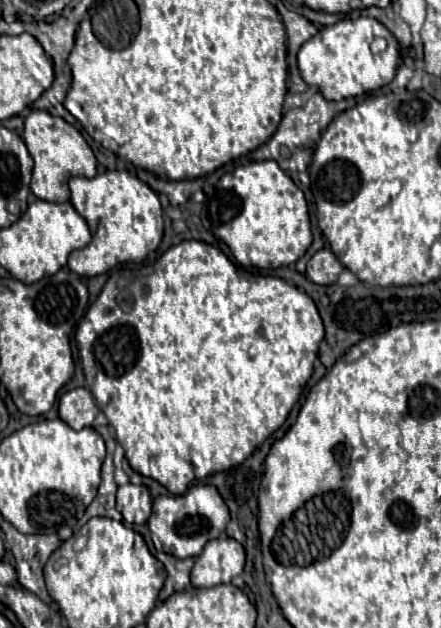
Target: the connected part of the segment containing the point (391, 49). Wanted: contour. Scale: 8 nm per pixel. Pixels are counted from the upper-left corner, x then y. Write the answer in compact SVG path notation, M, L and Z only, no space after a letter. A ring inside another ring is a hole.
M374 18L340 20L332 26L324 26L316 36L302 44L298 52L298 68L302 80L322 92L326 100L346 100L368 92L374 92L390 84L396 76L400 52L398 40L388 29ZM378 38L386 40L386 50L380 53L371 51L371 44Z

